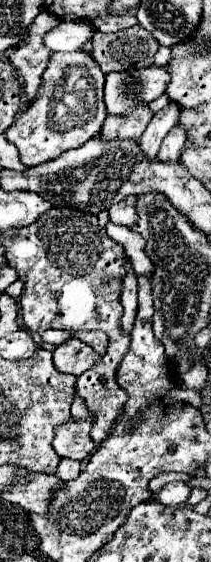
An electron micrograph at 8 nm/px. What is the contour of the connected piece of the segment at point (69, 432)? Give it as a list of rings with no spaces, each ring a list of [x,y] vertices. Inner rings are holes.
[[[91,417],[87,421],[69,419],[67,423],[57,427],[55,439],[53,439],[53,449],[57,451],[59,457],[69,457],[69,459],[83,461],[85,457],[89,457],[95,451],[95,443],[89,437],[91,421],[93,421]],[[75,427],[85,427],[85,431],[75,433]]]

